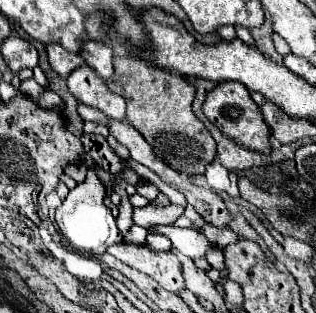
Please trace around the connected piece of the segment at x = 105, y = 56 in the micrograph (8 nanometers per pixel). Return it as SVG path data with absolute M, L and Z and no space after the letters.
M90 40L90 42L86 42L86 44L82 46L82 52L80 52L80 54L82 54L84 62L86 62L90 68L94 68L102 80L108 80L108 78L112 76L112 72L114 72L114 70L112 70L114 52L112 52L112 48L110 48L108 44Z

